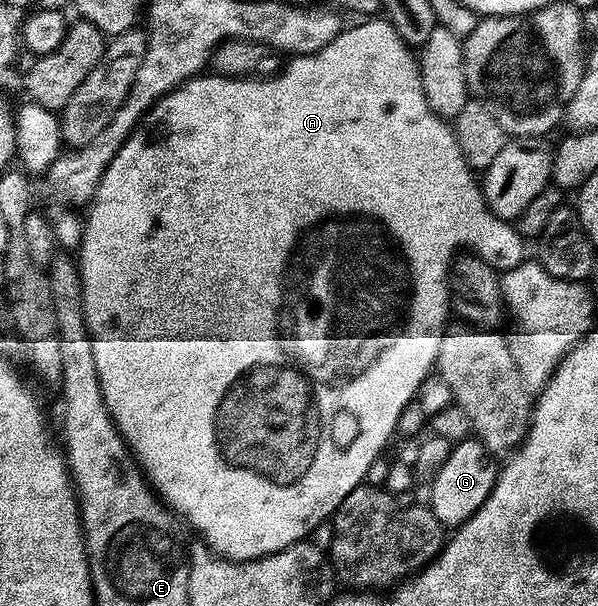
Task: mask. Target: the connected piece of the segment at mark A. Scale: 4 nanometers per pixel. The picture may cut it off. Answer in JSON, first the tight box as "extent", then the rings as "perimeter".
{"extent":[79,19,527,561],"perimeter":[[[365,19],[365,20],[362,20],[362,21],[365,21],[365,22],[363,22],[363,23],[362,23],[362,25],[353,25],[353,26],[351,26],[351,27],[350,27],[350,29],[349,29],[349,26],[348,26],[348,27],[345,27],[345,28],[342,28],[342,30],[341,30],[341,34],[340,34],[340,35],[339,35],[339,36],[337,36],[337,37],[336,37],[336,38],[335,38],[335,39],[334,39],[334,41],[332,41],[332,42],[331,42],[331,43],[327,43],[327,47],[323,47],[323,48],[322,48],[322,49],[320,49],[320,50],[319,50],[319,51],[318,51],[318,53],[312,53],[312,54],[311,54],[311,55],[303,55],[303,56],[302,56],[302,57],[293,57],[293,58],[292,58],[292,60],[290,60],[290,62],[291,62],[291,63],[290,63],[290,65],[289,65],[289,66],[287,66],[287,65],[288,65],[288,64],[286,64],[286,65],[285,65],[285,66],[284,66],[284,68],[282,68],[282,69],[281,69],[281,70],[280,70],[280,71],[277,71],[277,72],[274,72],[274,73],[273,73],[273,74],[272,74],[272,75],[250,75],[250,76],[248,76],[248,77],[246,77],[246,78],[243,78],[243,77],[219,77],[219,76],[216,76],[216,75],[208,75],[208,76],[209,76],[209,77],[205,77],[205,76],[206,76],[206,75],[198,75],[198,76],[196,76],[196,77],[193,77],[193,78],[191,78],[191,79],[190,79],[190,81],[185,81],[185,82],[184,82],[184,83],[183,83],[183,84],[182,84],[182,85],[180,85],[180,86],[179,86],[179,88],[178,88],[178,89],[172,89],[172,90],[171,90],[171,91],[170,91],[170,92],[169,92],[169,93],[168,93],[168,95],[167,95],[167,96],[165,96],[165,97],[161,97],[161,98],[160,98],[160,99],[159,99],[159,100],[157,100],[157,101],[156,101],[156,102],[155,102],[155,104],[153,104],[153,108],[152,108],[152,109],[150,109],[150,110],[149,110],[149,112],[148,112],[148,113],[146,113],[146,115],[145,115],[145,118],[144,118],[144,119],[142,119],[142,120],[141,120],[141,123],[140,123],[140,125],[138,125],[138,126],[137,126],[137,128],[136,128],[136,129],[134,129],[134,131],[133,131],[133,134],[131,134],[131,136],[130,136],[130,137],[128,137],[128,138],[127,138],[127,139],[126,139],[126,140],[125,140],[125,142],[124,142],[124,143],[123,143],[123,147],[119,147],[119,151],[118,151],[118,152],[117,152],[117,154],[116,154],[116,155],[115,155],[115,159],[111,159],[111,163],[110,163],[110,164],[109,164],[109,166],[108,166],[108,167],[107,167],[107,171],[103,171],[103,179],[102,179],[102,180],[101,180],[101,182],[100,182],[100,183],[99,183],[99,187],[98,187],[98,188],[97,188],[97,190],[96,190],[96,191],[95,191],[95,195],[94,195],[94,196],[93,196],[93,200],[92,200],[92,202],[91,202],[91,204],[90,204],[90,205],[89,205],[89,206],[88,206],[88,209],[87,209],[87,212],[89,212],[89,221],[88,221],[88,217],[87,217],[87,220],[86,220],[86,221],[85,221],[85,222],[84,222],[84,227],[85,227],[85,234],[84,234],[84,235],[83,235],[83,236],[81,236],[81,243],[80,243],[80,246],[79,246],[79,254],[80,254],[80,253],[81,253],[81,257],[80,257],[80,256],[79,256],[79,264],[80,264],[80,266],[81,266],[81,278],[82,278],[82,279],[83,279],[83,307],[84,307],[84,308],[85,308],[85,318],[86,318],[86,319],[87,319],[87,327],[88,327],[88,328],[89,328],[89,334],[90,334],[90,335],[91,335],[91,347],[95,347],[95,368],[97,368],[97,369],[98,369],[98,371],[99,371],[99,383],[100,383],[100,384],[101,384],[101,386],[102,386],[102,387],[103,387],[103,399],[107,399],[107,407],[108,407],[108,408],[109,408],[109,410],[110,410],[110,411],[111,411],[111,419],[112,419],[112,420],[113,420],[113,422],[115,422],[115,423],[116,423],[116,424],[117,424],[117,430],[118,430],[118,431],[120,431],[120,432],[121,432],[121,438],[122,438],[122,439],[124,439],[124,440],[125,440],[125,444],[126,444],[126,445],[128,445],[128,446],[129,446],[129,448],[130,448],[130,450],[131,450],[131,452],[132,452],[132,454],[133,454],[133,456],[134,456],[134,458],[135,458],[135,460],[136,460],[136,462],[137,462],[137,464],[138,464],[138,466],[140,466],[140,468],[141,468],[141,469],[142,469],[142,470],[143,470],[143,473],[144,473],[144,476],[145,476],[145,477],[146,477],[146,478],[147,478],[147,480],[148,480],[148,482],[149,482],[149,484],[150,484],[150,486],[152,486],[152,488],[153,488],[153,489],[154,489],[154,490],[155,490],[155,492],[156,492],[156,494],[157,494],[157,496],[158,496],[158,498],[160,498],[160,500],[161,500],[161,501],[162,501],[162,502],[164,502],[164,504],[165,504],[165,505],[166,505],[166,506],[168,506],[168,508],[169,508],[169,509],[170,509],[170,510],[172,510],[172,512],[173,512],[173,513],[174,513],[174,514],[176,514],[176,516],[177,516],[177,517],[178,517],[178,518],[181,518],[181,519],[184,519],[184,520],[185,520],[185,521],[186,521],[186,522],[187,522],[187,525],[188,525],[188,521],[187,521],[187,520],[189,520],[189,525],[190,525],[190,526],[189,526],[189,525],[188,525],[188,528],[189,528],[189,529],[190,529],[190,530],[192,530],[192,529],[191,529],[191,528],[193,528],[193,529],[194,529],[194,531],[195,531],[195,532],[197,532],[197,533],[201,533],[201,537],[200,537],[200,540],[201,540],[201,541],[202,541],[202,542],[204,542],[204,544],[206,544],[206,545],[208,545],[208,546],[209,546],[209,548],[210,548],[210,550],[212,550],[212,552],[214,552],[214,553],[216,553],[216,554],[217,554],[217,556],[219,556],[219,557],[226,557],[226,558],[227,558],[227,560],[229,560],[229,561],[254,561],[254,560],[255,560],[255,559],[259,559],[259,558],[260,558],[260,557],[266,557],[266,556],[267,556],[267,555],[271,555],[271,554],[272,554],[272,553],[278,553],[278,552],[279,552],[279,551],[283,551],[283,550],[284,550],[284,549],[286,549],[286,548],[287,548],[287,547],[291,547],[291,546],[292,546],[292,545],[294,545],[294,544],[295,544],[295,543],[299,543],[299,542],[300,542],[300,541],[304,541],[304,540],[306,540],[306,538],[308,538],[308,537],[309,537],[309,536],[310,536],[310,535],[313,535],[313,534],[309,534],[309,533],[313,533],[313,532],[315,532],[315,531],[316,531],[316,529],[317,529],[317,528],[319,528],[319,527],[320,527],[320,525],[321,525],[321,524],[323,524],[323,523],[324,523],[324,521],[325,521],[325,524],[326,524],[326,522],[328,522],[328,521],[329,521],[329,520],[330,520],[330,518],[332,518],[332,515],[333,515],[333,512],[335,512],[335,510],[336,510],[336,509],[337,509],[337,508],[338,508],[338,507],[339,507],[339,503],[343,503],[343,499],[347,499],[347,495],[351,495],[351,491],[355,491],[355,487],[356,487],[356,486],[357,486],[357,485],[360,485],[360,484],[362,484],[362,482],[364,482],[364,481],[365,481],[365,480],[366,480],[366,478],[368,478],[368,477],[365,477],[365,476],[367,476],[367,475],[368,475],[368,473],[369,473],[369,468],[371,468],[371,467],[372,467],[372,465],[373,465],[373,464],[375,464],[375,463],[376,463],[376,461],[377,461],[377,456],[379,456],[379,455],[380,455],[380,453],[381,453],[381,452],[383,452],[383,451],[384,451],[384,449],[385,449],[385,444],[387,444],[387,443],[388,443],[388,441],[389,441],[389,436],[391,436],[391,435],[392,435],[392,436],[394,436],[394,434],[396,434],[396,433],[397,433],[397,424],[398,424],[398,423],[399,423],[399,411],[403,411],[403,407],[407,407],[407,403],[408,403],[408,402],[409,402],[409,401],[412,401],[412,400],[414,400],[414,398],[416,398],[416,396],[417,396],[417,392],[418,392],[418,391],[419,391],[419,387],[420,387],[420,386],[421,386],[421,384],[422,384],[422,383],[423,383],[423,379],[427,379],[427,378],[428,378],[428,377],[429,377],[429,375],[430,375],[430,373],[432,373],[432,372],[434,372],[434,369],[435,369],[435,366],[436,366],[436,363],[437,363],[437,356],[438,356],[438,355],[439,355],[439,343],[440,343],[440,342],[441,342],[441,334],[442,334],[442,332],[443,332],[443,330],[444,330],[444,329],[445,329],[445,328],[446,328],[446,325],[445,325],[445,320],[447,320],[447,319],[448,319],[448,317],[451,317],[451,302],[450,302],[450,299],[449,299],[449,266],[450,266],[450,264],[451,264],[451,262],[452,262],[452,260],[453,260],[453,258],[454,258],[454,257],[456,257],[456,256],[458,256],[458,253],[459,253],[459,251],[468,251],[468,252],[470,252],[470,253],[475,253],[475,254],[477,254],[477,256],[479,256],[479,257],[482,257],[482,259],[483,259],[483,260],[485,260],[485,262],[487,262],[487,264],[489,264],[489,266],[490,266],[490,267],[492,267],[492,269],[495,269],[495,270],[498,270],[498,271],[504,271],[504,270],[506,270],[506,269],[513,269],[513,268],[514,268],[514,266],[516,266],[516,265],[517,265],[517,264],[518,264],[518,263],[520,263],[520,262],[522,262],[522,261],[524,261],[524,260],[526,260],[526,257],[527,257],[527,253],[525,253],[525,245],[527,245],[527,241],[526,241],[526,238],[524,238],[524,237],[522,237],[522,236],[520,236],[520,235],[519,235],[519,234],[518,234],[518,232],[517,232],[517,230],[516,230],[516,228],[514,228],[514,226],[513,226],[513,225],[512,225],[512,224],[510,224],[510,222],[508,222],[508,221],[504,221],[504,220],[503,220],[503,219],[499,219],[499,218],[498,218],[498,217],[496,217],[496,216],[495,216],[495,214],[494,214],[494,213],[493,213],[493,212],[492,212],[492,211],[491,211],[491,210],[489,210],[489,208],[488,208],[488,207],[487,207],[487,203],[486,203],[486,202],[485,202],[485,194],[484,194],[484,193],[482,193],[482,191],[481,191],[481,186],[480,186],[480,184],[479,184],[479,181],[478,181],[478,178],[476,178],[476,179],[475,179],[475,178],[473,178],[473,177],[476,177],[476,176],[475,176],[475,173],[474,173],[474,170],[472,170],[472,169],[470,169],[470,167],[469,167],[469,165],[468,165],[468,163],[466,163],[466,162],[465,162],[465,160],[464,160],[464,159],[463,159],[463,151],[462,151],[462,150],[461,150],[461,148],[460,148],[460,147],[459,147],[459,143],[458,143],[458,142],[457,142],[457,135],[456,135],[456,133],[454,133],[454,132],[453,132],[453,127],[452,127],[452,124],[450,124],[450,122],[449,122],[449,121],[448,121],[448,120],[446,120],[446,118],[443,118],[443,117],[440,117],[440,116],[439,116],[439,115],[435,115],[435,111],[431,111],[431,107],[430,107],[430,106],[429,106],[429,104],[428,104],[428,103],[427,103],[427,99],[426,99],[426,98],[425,98],[425,96],[424,96],[424,95],[423,95],[423,83],[422,83],[422,82],[421,82],[421,71],[420,71],[420,68],[419,68],[419,61],[418,61],[418,58],[417,58],[417,57],[416,57],[416,56],[415,56],[415,53],[414,53],[414,50],[413,50],[413,49],[412,49],[412,48],[410,48],[410,46],[407,46],[407,45],[405,45],[405,44],[404,44],[404,43],[403,43],[403,39],[399,39],[399,35],[398,35],[398,34],[397,34],[397,32],[396,32],[396,31],[395,31],[395,27],[394,27],[394,26],[393,26],[393,25],[391,25],[391,24],[389,24],[389,22],[388,22],[388,20],[385,20],[385,19],[380,19],[380,20],[381,20],[381,21],[373,21],[373,20],[377,20],[377,19]]]}

